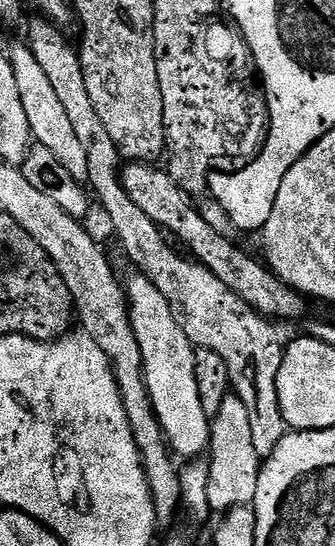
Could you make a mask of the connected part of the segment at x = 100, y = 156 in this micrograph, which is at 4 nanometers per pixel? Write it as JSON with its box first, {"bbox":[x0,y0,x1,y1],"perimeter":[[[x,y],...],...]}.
{"bbox":[26,19,289,459],"perimeter":[[[32,19],[29,20],[26,30],[26,36],[28,36],[26,44],[28,50],[34,55],[34,59],[38,59],[43,73],[48,78],[50,87],[54,87],[54,91],[62,103],[62,108],[66,110],[66,116],[70,119],[70,124],[74,126],[74,132],[76,132],[78,140],[82,142],[88,167],[87,184],[94,190],[95,200],[96,197],[100,200],[105,213],[108,215],[108,221],[112,224],[113,231],[116,232],[121,245],[128,252],[129,259],[136,264],[135,268],[144,273],[146,279],[150,279],[150,283],[154,283],[154,287],[158,287],[158,291],[162,291],[166,303],[170,303],[170,311],[174,311],[174,319],[178,323],[178,327],[182,327],[182,331],[186,331],[186,339],[190,339],[190,343],[196,349],[214,351],[214,355],[219,355],[226,363],[226,371],[230,371],[230,379],[232,380],[231,392],[240,397],[242,403],[246,403],[246,411],[250,411],[250,428],[254,439],[254,451],[258,451],[258,455],[262,459],[274,455],[274,447],[278,447],[278,443],[282,443],[284,434],[289,432],[278,403],[278,367],[282,367],[282,359],[286,348],[285,342],[283,340],[280,342],[280,333],[276,330],[279,328],[269,318],[256,313],[246,302],[238,299],[238,295],[234,295],[234,291],[230,291],[230,287],[226,287],[226,283],[222,283],[222,279],[218,279],[218,275],[211,273],[205,265],[171,250],[160,226],[151,221],[134,204],[134,199],[130,199],[130,195],[120,178],[122,172],[120,152],[114,143],[114,139],[110,139],[105,125],[102,124],[102,119],[98,116],[98,111],[94,111],[94,102],[90,100],[90,91],[86,91],[86,75],[82,75],[80,54],[73,42],[71,45],[64,38],[64,32],[65,30],[54,21]]]}

